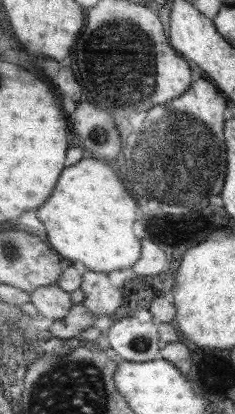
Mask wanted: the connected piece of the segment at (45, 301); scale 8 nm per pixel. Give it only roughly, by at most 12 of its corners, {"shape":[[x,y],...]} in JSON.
{"shape":[[60,286],[31,292],[39,317],[61,320],[72,308]]}

